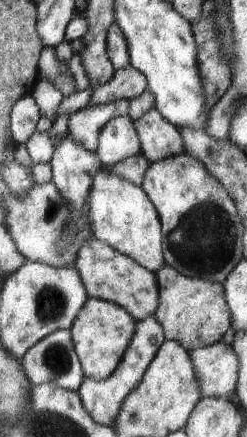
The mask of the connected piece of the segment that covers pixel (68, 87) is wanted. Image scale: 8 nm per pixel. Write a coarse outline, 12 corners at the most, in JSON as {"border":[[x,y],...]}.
{"border":[[55,48],[39,57],[38,80],[45,77],[62,95],[76,92],[68,64],[60,64]]}

